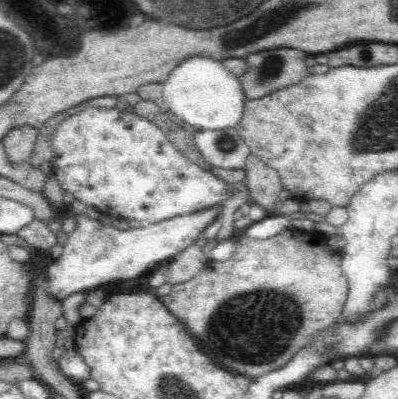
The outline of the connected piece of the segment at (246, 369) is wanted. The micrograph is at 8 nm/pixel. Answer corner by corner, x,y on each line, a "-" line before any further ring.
291,226
284,230
280,230
279,234
275,236
265,236
264,240
250,239
246,235
236,239
236,248
234,248
234,256
228,258
225,261
214,261
211,260
207,265
200,270
196,276
193,276
186,282
172,285
170,288
170,294
162,298
162,302
166,304
166,308
176,316
176,318
186,327
186,330
200,342
200,348
206,353
212,360
216,360
220,364
221,368
224,368
227,372
232,373
234,376
242,375
247,377
249,380
254,380
258,376
263,376
272,370
281,368
286,365
298,351
308,345
310,338
318,334
320,330
328,328
330,324
334,324
341,318
343,306
345,305
348,292
349,284
348,279
344,278
342,274
341,264
341,253
329,247
326,244
328,237
322,236
318,231
300,231
294,229

